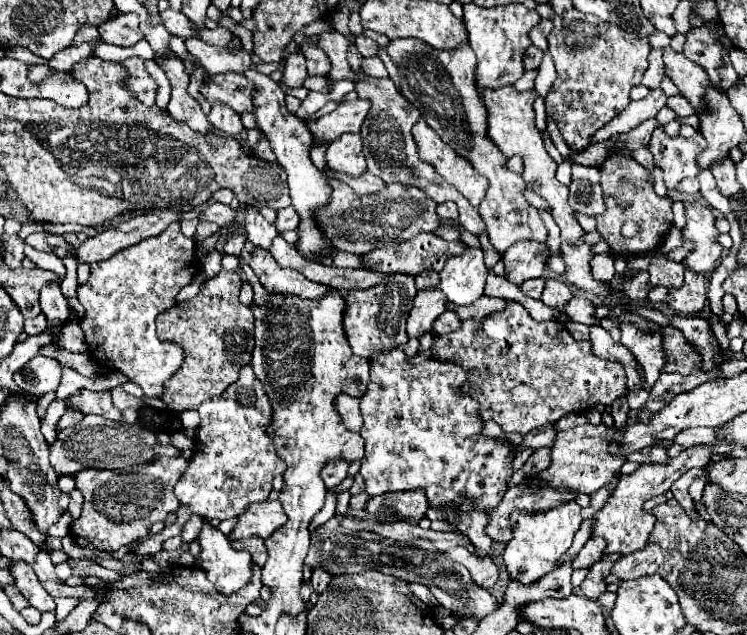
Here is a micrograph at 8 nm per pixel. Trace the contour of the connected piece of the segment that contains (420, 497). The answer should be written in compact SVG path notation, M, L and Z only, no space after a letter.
M415 488L415 490L405 490L405 492L391 492L391 494L381 494L381 496L373 496L367 502L367 510L369 508L393 508L397 510L397 514L401 514L403 520L417 524L425 512L429 510L429 500L425 490Z

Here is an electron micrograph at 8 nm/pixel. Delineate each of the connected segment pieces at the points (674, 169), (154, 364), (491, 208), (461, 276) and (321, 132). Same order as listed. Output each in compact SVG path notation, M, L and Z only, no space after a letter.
M657 126L653 130L649 150L655 158L655 164L663 168L665 186L675 188L683 178L697 176L697 156L701 154L701 150L705 150L705 138L701 136L701 132L691 138L671 138L669 134L665 134L663 126Z
M179 222L169 224L159 236L147 238L137 246L129 246L129 250L121 250L107 258L105 262L91 264L89 280L77 288L77 298L85 308L85 318L79 322L85 334L85 342L89 346L91 358L109 370L119 370L129 380L139 384L145 396L161 398L165 392L165 382L171 380L181 364L185 362L185 350L175 342L163 342L155 334L155 318L157 314L169 310L177 304L177 294L185 284L191 284L197 276L197 246L195 238L187 238L179 230Z
M397 38L391 40L385 48L389 58L397 64L401 74L401 90L413 102L413 106L425 116L429 126L437 130L441 140L449 144L457 154L467 158L471 166L489 180L489 190L483 202L479 204L479 214L487 226L489 242L493 248L503 254L511 244L521 240L547 242L547 228L537 212L525 198L525 182L521 174L507 170L505 156L489 142L485 134L485 106L475 86L475 54L469 42L461 44L457 50L437 50L415 38Z
M467 248L465 254L451 258L439 274L439 286L449 302L457 306L471 306L483 296L487 268L479 248Z
M363 100L339 102L335 112L321 116L317 120L311 120L307 122L307 126L313 134L315 144L327 146L347 132L359 132L367 112L369 112L369 102L363 102Z

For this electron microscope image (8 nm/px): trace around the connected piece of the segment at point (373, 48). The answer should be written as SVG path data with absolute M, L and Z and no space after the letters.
M357 36L355 44L357 44L357 48L359 48L359 52L361 52L363 56L375 56L375 54L379 54L379 44L377 44L375 40L371 40L371 38Z

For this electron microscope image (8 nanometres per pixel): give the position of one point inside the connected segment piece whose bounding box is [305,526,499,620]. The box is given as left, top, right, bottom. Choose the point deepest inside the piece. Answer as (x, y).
(339, 551)

